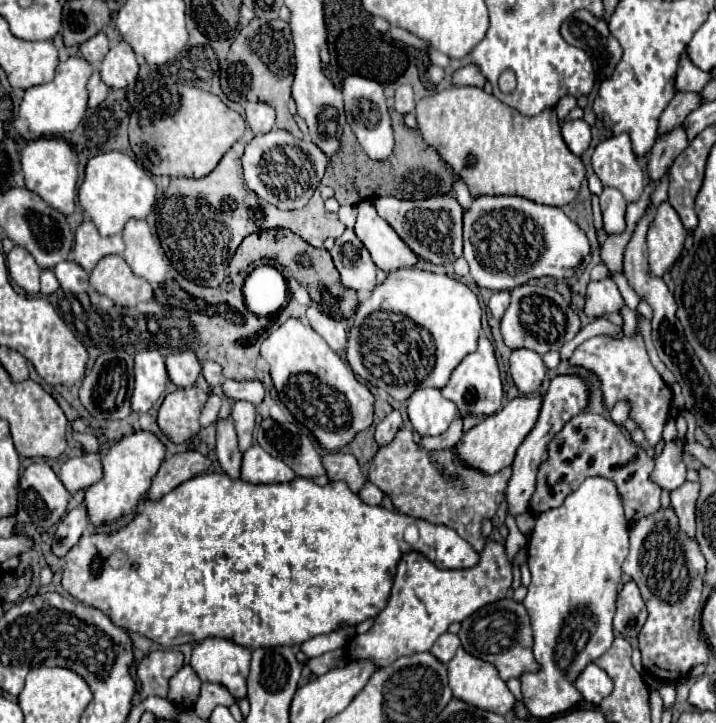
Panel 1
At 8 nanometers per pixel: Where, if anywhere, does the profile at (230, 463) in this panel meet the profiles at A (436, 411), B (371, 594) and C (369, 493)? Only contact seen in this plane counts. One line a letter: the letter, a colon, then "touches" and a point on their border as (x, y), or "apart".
A: apart
B: touches (229, 476)
C: apart

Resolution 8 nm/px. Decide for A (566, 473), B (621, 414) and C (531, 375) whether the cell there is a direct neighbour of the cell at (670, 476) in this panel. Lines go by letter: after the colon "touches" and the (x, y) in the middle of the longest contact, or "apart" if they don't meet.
A: touches (651, 478)
B: apart
C: apart

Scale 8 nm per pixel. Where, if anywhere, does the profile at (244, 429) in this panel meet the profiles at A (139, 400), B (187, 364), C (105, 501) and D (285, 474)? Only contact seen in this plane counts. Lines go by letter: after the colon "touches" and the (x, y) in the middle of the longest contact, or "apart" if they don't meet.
A: apart
B: apart
C: apart
D: touches (249, 447)

